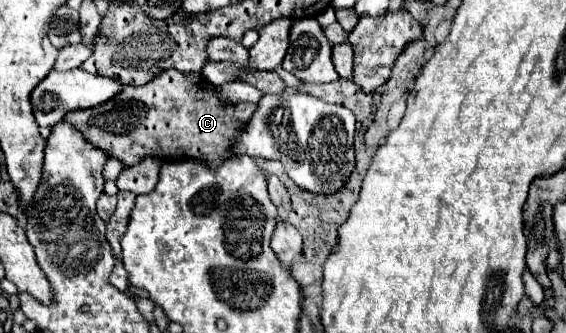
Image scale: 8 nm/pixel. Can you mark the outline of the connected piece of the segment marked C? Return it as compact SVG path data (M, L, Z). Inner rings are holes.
M167 69L161 71L155 79L151 79L149 83L141 85L141 87L129 87L123 85L123 91L119 91L119 95L115 95L115 99L109 99L107 103L101 103L99 107L89 107L83 111L71 111L65 115L65 119L69 123L73 123L83 137L93 143L95 147L103 149L109 157L115 157L119 161L123 161L123 165L135 165L141 163L141 159L145 159L147 155L155 157L155 159L197 159L201 161L205 167L219 167L223 165L223 161L235 157L235 139L239 137L239 133L243 131L247 119L251 119L251 115L255 113L253 103L227 103L219 97L217 89L209 89L207 79L203 79L201 73L183 73L183 71L175 71L175 69Z

